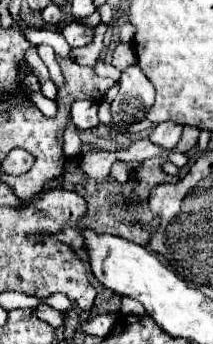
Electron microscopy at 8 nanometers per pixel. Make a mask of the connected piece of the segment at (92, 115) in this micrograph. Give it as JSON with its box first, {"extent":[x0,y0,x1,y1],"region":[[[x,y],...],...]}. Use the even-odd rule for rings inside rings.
{"extent":[71,101,99,129],"region":[[[75,101],[71,105],[71,117],[77,129],[91,129],[99,125],[97,103],[95,101]]]}

